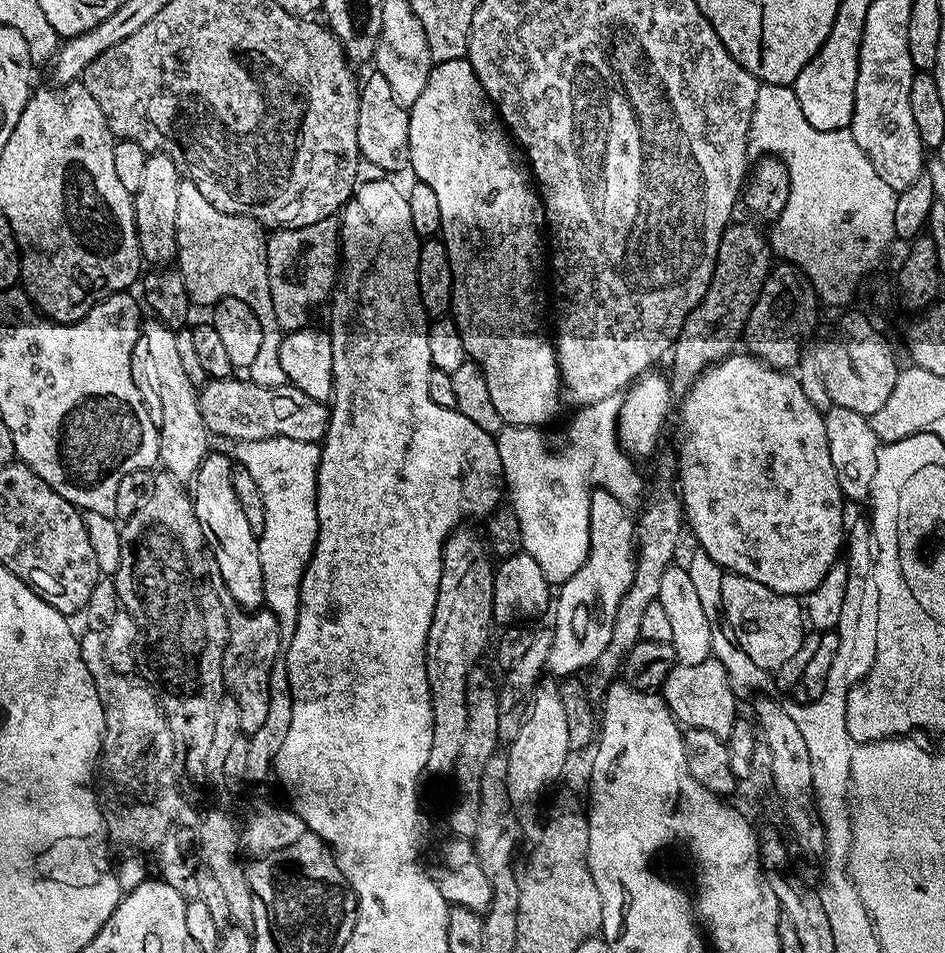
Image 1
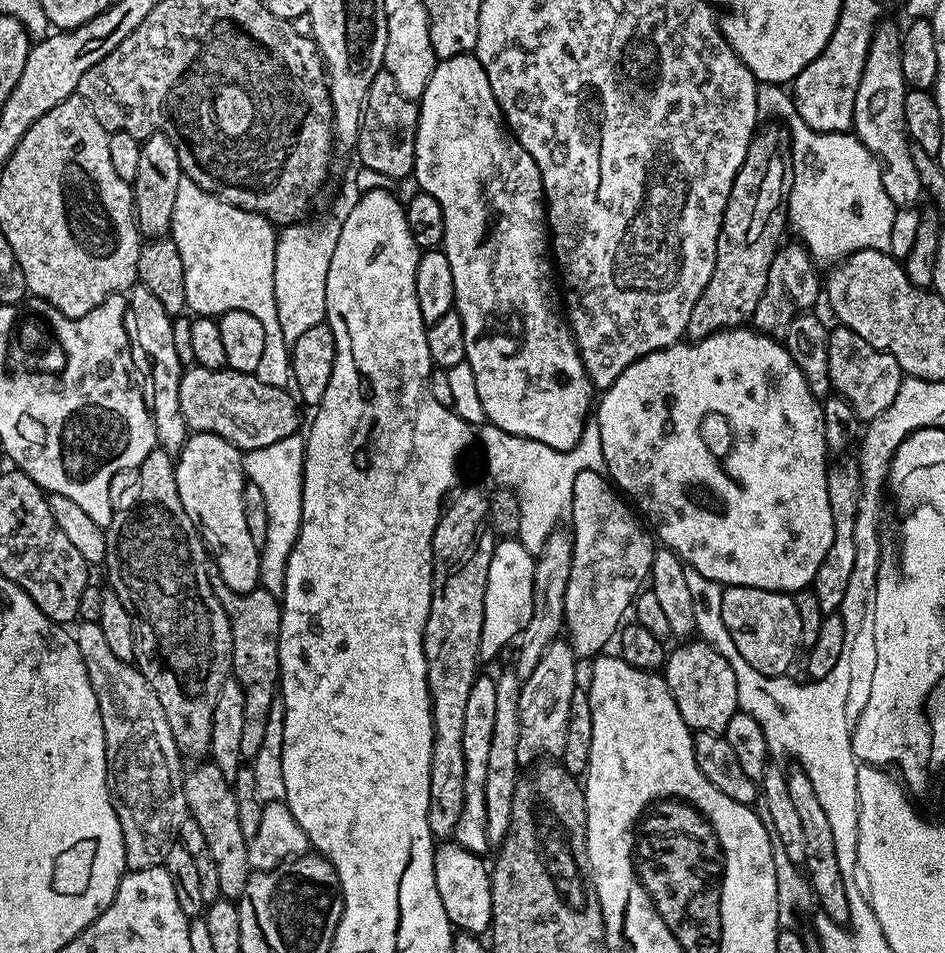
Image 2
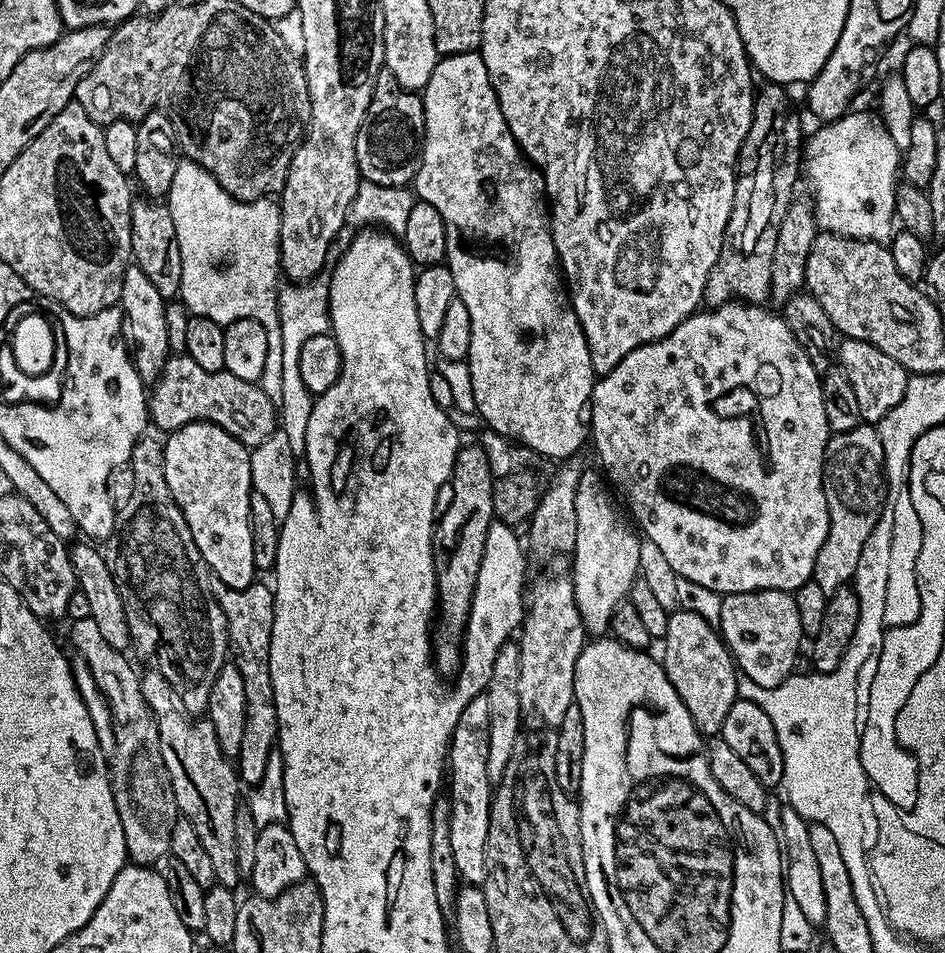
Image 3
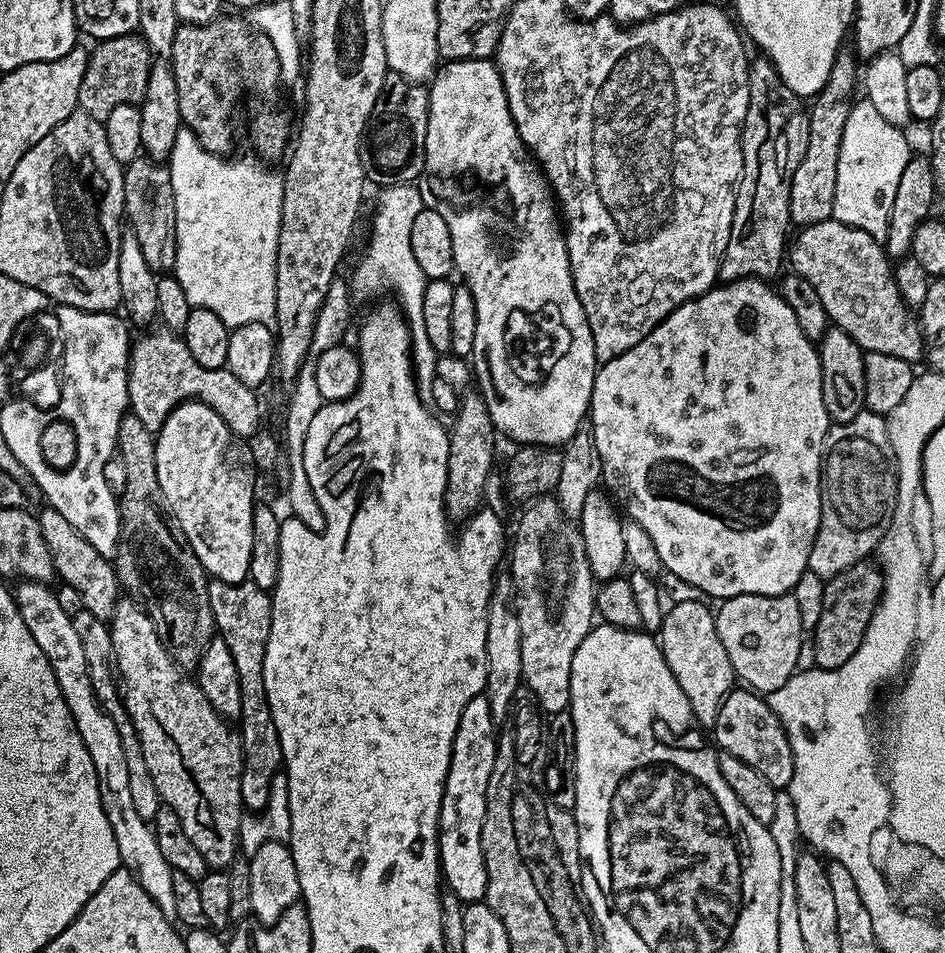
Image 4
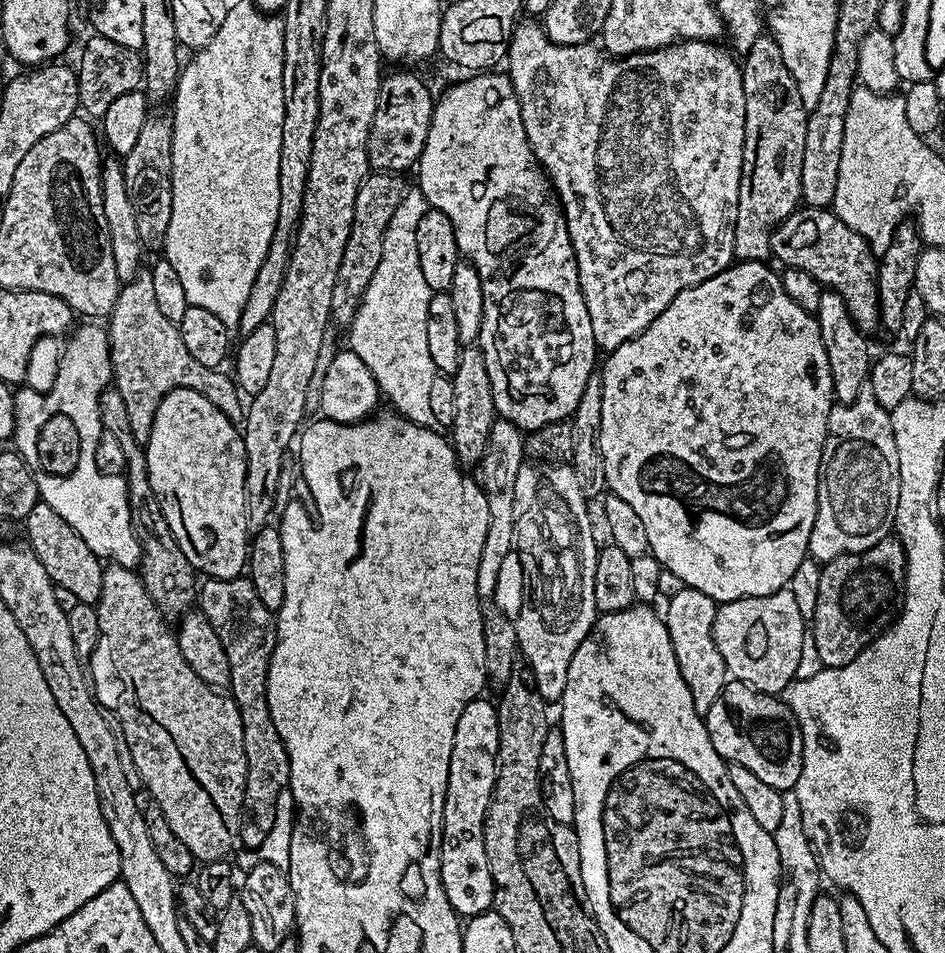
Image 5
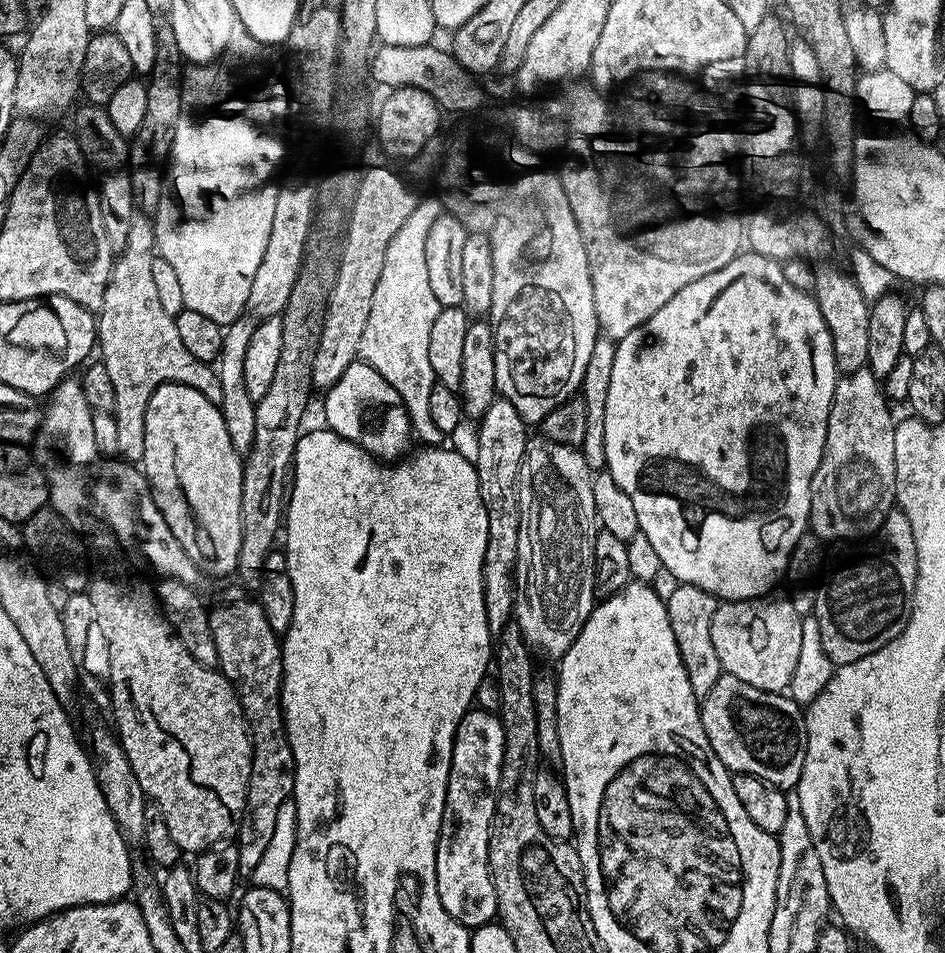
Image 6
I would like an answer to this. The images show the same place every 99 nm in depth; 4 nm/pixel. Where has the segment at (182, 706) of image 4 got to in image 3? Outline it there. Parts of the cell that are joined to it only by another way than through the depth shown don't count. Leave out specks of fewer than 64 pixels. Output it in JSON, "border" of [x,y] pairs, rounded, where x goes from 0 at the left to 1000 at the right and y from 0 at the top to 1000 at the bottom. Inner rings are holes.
{"border":[[[164,703],[148,709],[148,723],[167,752],[169,761],[169,790],[189,855],[205,863],[210,880],[226,908],[229,927],[249,933],[256,923],[252,913],[252,896],[248,892],[248,854],[255,838],[256,824],[247,799],[235,791],[226,762],[218,753],[204,753],[184,741],[182,723],[176,711]]]}

